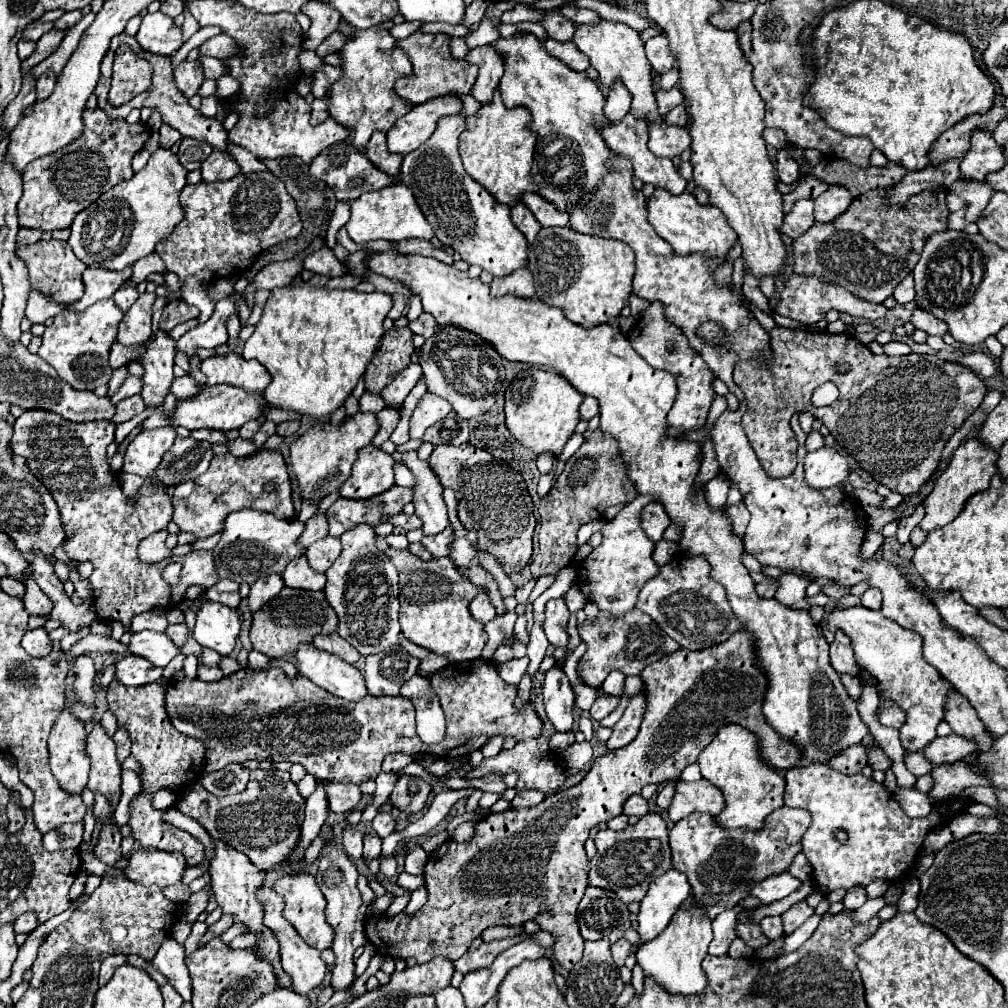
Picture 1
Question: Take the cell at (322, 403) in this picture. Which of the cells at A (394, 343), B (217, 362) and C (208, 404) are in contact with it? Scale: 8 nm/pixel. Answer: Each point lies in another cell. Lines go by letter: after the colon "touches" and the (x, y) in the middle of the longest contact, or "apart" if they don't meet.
A: touches (370, 363)
B: touches (263, 367)
C: touches (264, 399)

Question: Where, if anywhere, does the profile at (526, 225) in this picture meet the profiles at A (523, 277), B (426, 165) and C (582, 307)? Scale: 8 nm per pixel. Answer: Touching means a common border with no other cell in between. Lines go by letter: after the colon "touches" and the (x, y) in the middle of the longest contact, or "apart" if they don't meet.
A: apart
B: touches (516, 227)
C: touches (536, 235)

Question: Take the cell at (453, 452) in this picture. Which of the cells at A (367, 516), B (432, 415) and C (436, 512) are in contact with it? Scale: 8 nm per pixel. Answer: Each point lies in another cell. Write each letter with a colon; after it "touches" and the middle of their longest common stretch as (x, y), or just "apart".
A: apart
B: apart
C: touches (435, 474)

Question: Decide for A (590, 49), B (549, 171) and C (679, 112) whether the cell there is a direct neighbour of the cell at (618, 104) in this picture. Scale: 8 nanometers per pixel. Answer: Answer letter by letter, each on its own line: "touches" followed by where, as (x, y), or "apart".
A: touches (627, 91)
B: touches (603, 108)
C: apart

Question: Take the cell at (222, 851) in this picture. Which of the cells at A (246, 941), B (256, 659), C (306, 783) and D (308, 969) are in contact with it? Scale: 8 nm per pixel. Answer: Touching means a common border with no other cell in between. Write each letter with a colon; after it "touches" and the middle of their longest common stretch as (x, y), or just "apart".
A: touches (255, 934)
B: apart
C: apart
D: touches (274, 934)

